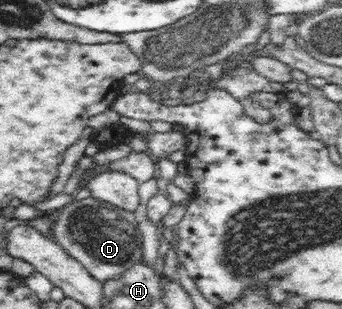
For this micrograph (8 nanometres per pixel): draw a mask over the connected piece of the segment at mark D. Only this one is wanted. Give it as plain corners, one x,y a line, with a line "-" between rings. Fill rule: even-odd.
91,196
73,200
53,214
51,237
100,283
119,278
142,260
142,236
135,213

